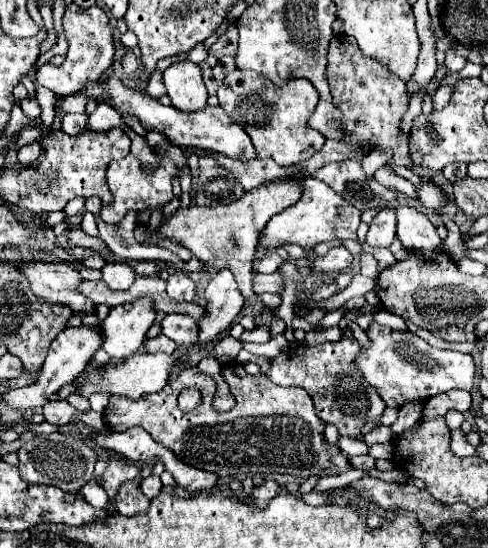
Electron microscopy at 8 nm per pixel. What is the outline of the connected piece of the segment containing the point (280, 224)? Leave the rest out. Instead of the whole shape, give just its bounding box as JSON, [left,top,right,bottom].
[255,177,361,261]

